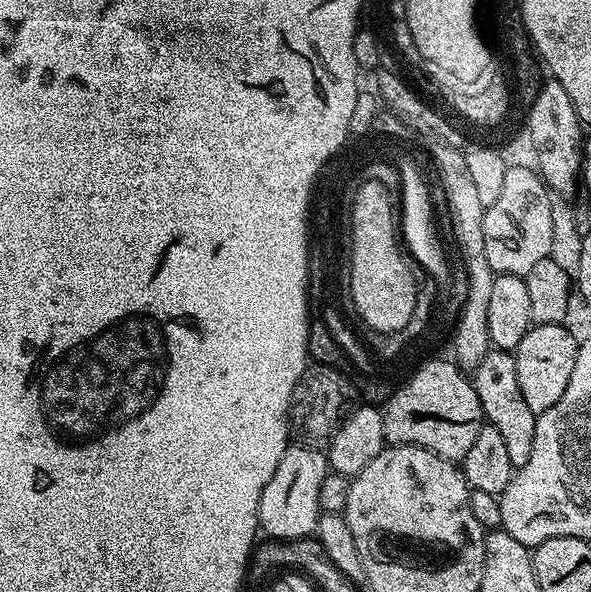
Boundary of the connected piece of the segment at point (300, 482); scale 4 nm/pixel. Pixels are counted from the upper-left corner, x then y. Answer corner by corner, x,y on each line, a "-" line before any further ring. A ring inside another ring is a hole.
286,446
275,473
271,473
271,481
267,481
267,485
263,489
257,510
260,530
264,534
266,531
266,536
274,539
303,539
312,536
316,532
318,518
322,514
319,505
319,485
323,485
327,474
326,452
324,450
316,451
313,447
293,446

